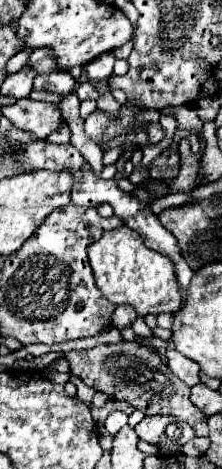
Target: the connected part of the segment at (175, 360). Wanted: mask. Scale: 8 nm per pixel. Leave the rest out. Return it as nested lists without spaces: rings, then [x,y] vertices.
[[[172,339],[166,341],[166,353],[164,353],[164,355],[166,355],[166,359],[168,359],[170,371],[172,371],[178,379],[182,379],[188,387],[200,383],[200,379],[198,379],[198,371],[200,371],[198,363],[194,363],[194,361],[190,361],[188,357],[180,355],[180,353],[174,349]]]

